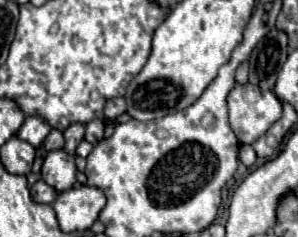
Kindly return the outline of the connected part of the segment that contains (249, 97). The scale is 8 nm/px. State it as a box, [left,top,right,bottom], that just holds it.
[226,83,282,145]

